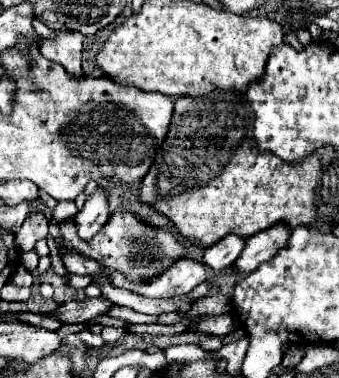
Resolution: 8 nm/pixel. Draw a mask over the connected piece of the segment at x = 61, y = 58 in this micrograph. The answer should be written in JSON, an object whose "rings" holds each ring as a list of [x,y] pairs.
{"rings":[[[54,30],[54,38],[40,40],[44,58],[60,62],[70,74],[82,74],[82,34],[72,30]]]}

